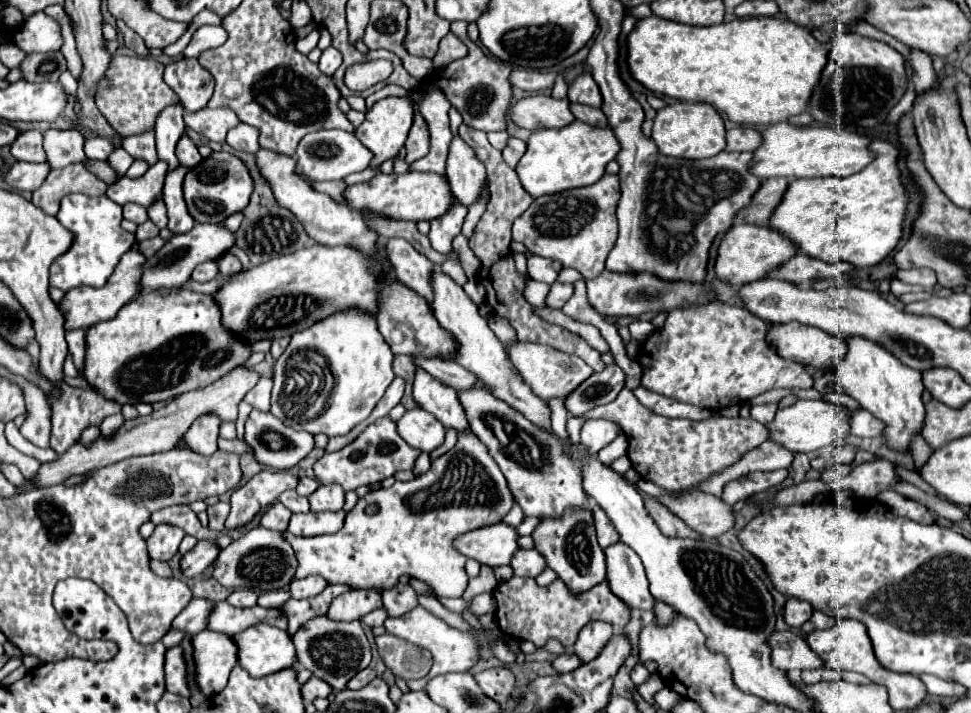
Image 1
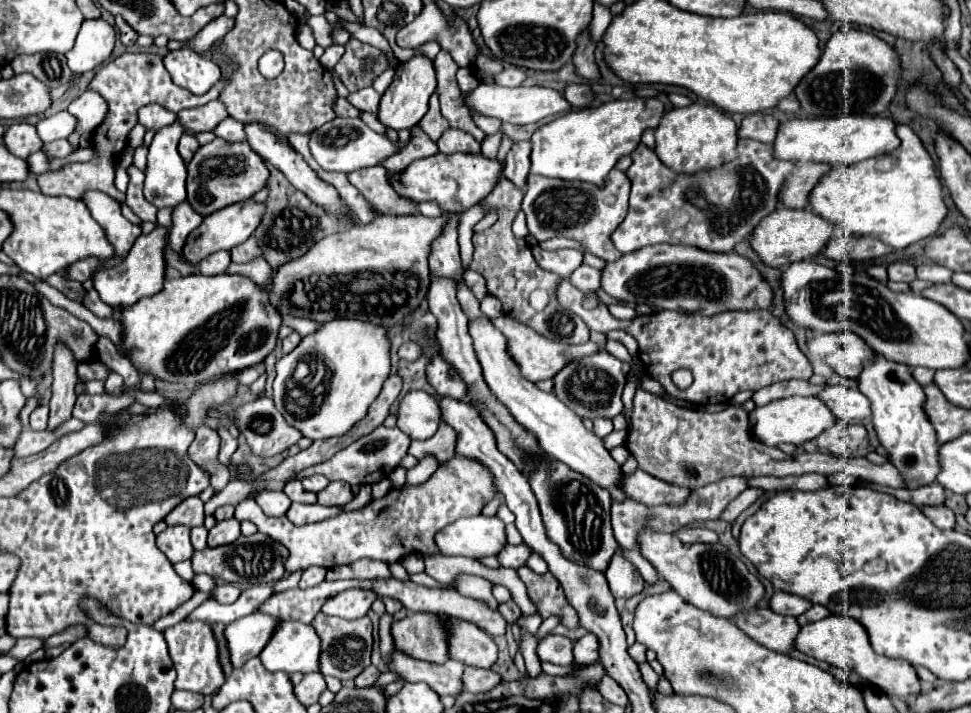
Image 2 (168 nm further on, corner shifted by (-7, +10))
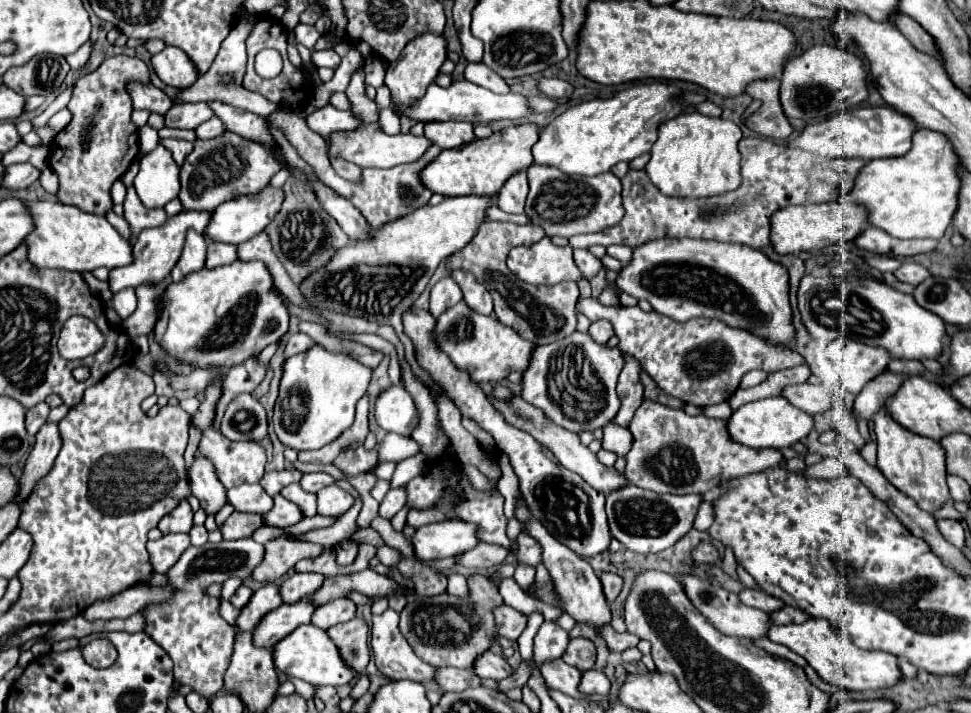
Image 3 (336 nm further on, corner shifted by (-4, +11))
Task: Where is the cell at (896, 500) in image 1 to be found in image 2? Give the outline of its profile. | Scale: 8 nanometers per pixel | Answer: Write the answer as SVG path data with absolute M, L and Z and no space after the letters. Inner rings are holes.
M922 505L920 511L938 527L938 529L954 529L954 513L946 505Z

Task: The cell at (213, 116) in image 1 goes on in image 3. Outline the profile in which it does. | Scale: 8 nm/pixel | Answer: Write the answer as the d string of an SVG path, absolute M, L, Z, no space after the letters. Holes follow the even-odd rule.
M197 102L197 104L173 104L169 108L169 112L165 114L165 126L169 128L197 128L197 124L209 120L213 116L213 110L209 110L209 106L205 102Z

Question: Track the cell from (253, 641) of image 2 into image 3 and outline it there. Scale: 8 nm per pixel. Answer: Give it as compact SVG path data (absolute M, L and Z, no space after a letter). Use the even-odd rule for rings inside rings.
M299 600L295 604L281 604L277 610L269 612L269 616L265 616L265 620L261 620L261 624L255 628L253 642L257 646L273 648L297 626L309 624L315 608L317 604L311 600Z

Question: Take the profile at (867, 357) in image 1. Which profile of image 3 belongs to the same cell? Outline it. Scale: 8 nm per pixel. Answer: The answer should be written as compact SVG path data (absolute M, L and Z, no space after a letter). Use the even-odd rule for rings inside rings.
M885 408L875 416L875 434L877 434L877 468L881 468L883 476L897 490L913 498L917 506L929 514L943 508L951 500L949 488L945 482L945 476L947 476L945 452L939 446L939 442L905 430L903 426L899 426L895 420L889 418Z

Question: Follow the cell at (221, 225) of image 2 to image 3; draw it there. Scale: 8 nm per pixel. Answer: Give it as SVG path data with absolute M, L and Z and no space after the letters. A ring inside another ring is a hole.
M267 186L265 190L261 190L259 194L247 194L247 196L237 196L225 204L221 204L215 212L213 212L213 220L209 222L209 228L205 230L207 236L211 236L215 242L229 242L229 244L241 244L253 236L257 236L259 232L265 230L265 226L269 222L273 222L273 218L277 216L277 212L281 210L281 204L285 200L285 194L281 188L273 188Z

